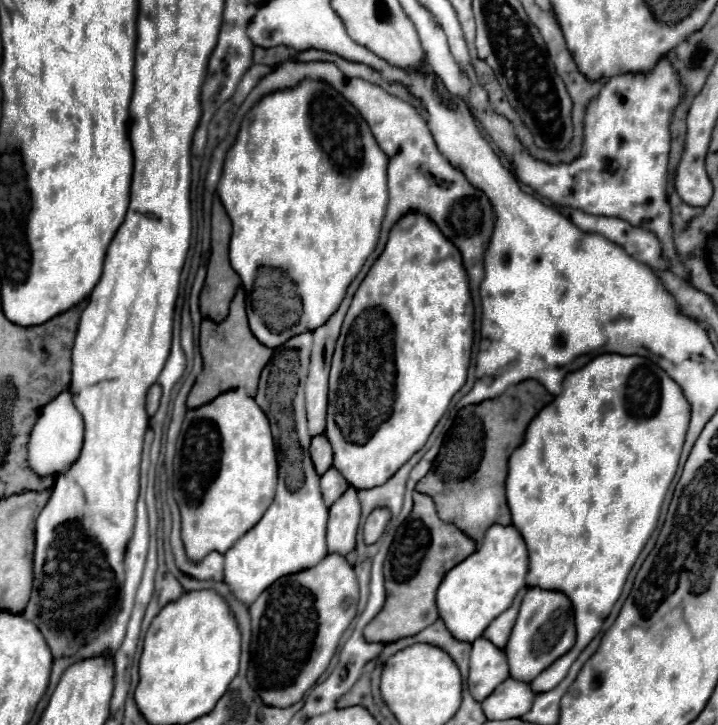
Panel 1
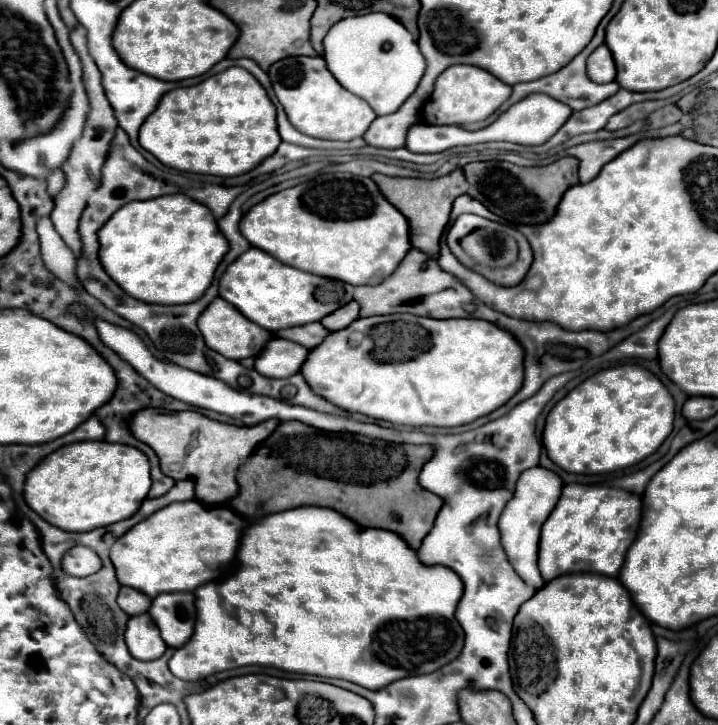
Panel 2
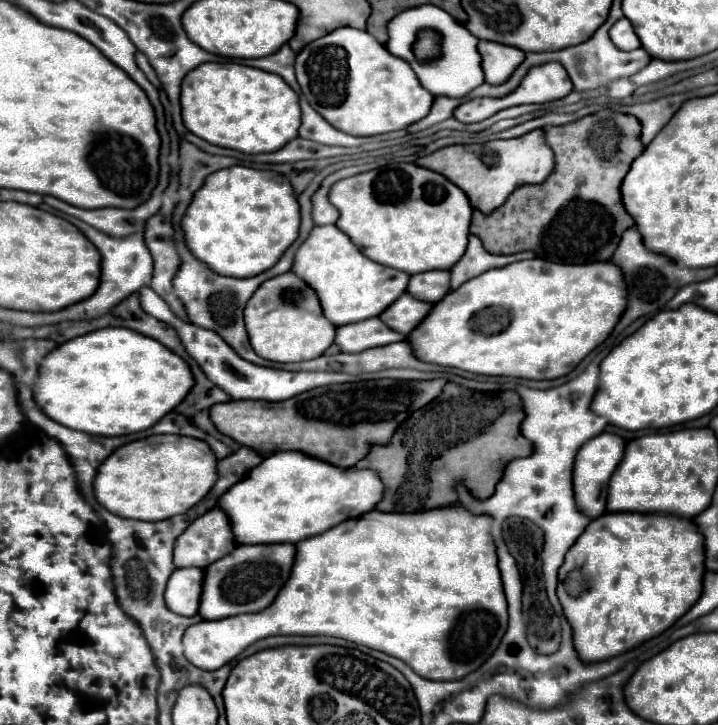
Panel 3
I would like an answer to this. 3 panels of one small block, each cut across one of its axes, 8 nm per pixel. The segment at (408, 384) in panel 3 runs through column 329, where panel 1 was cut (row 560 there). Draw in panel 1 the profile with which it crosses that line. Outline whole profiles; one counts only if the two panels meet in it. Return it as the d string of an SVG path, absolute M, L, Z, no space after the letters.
M414 492L414 508L410 516L396 530L394 542L384 562L386 578L386 604L380 614L364 628L368 642L394 642L404 636L412 636L438 618L436 590L444 574L468 558L476 550L476 542L462 534L462 530L442 522L430 496Z

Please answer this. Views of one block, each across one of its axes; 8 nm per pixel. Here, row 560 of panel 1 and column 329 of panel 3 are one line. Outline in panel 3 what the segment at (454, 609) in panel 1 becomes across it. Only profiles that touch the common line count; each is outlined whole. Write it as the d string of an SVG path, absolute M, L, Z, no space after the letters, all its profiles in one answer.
M276 452L262 460L260 466L252 468L244 480L234 484L218 502L228 510L232 518L232 530L236 530L236 542L240 544L272 544L272 542L300 542L304 538L322 534L324 530L348 520L362 516L376 508L382 500L384 484L376 470L350 470L338 468L320 458L312 458L304 452Z

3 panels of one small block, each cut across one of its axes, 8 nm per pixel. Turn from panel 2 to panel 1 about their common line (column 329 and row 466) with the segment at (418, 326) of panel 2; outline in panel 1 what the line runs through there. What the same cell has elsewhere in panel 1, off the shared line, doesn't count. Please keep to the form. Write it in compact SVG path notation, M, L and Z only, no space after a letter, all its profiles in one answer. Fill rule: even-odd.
M408 212L406 216L402 216L400 220L398 220L398 224L394 224L394 228L390 230L390 236L388 236L388 242L386 242L386 248L384 248L384 252L382 252L382 256L378 256L378 260L372 264L372 270L366 274L366 278L362 280L362 284L358 286L358 290L356 290L356 294L354 294L354 298L352 298L352 304L350 304L350 308L348 308L348 312L346 312L346 318L344 318L344 324L342 324L342 332L340 332L340 336L338 336L338 340L336 340L336 348L334 348L334 356L332 356L332 366L330 366L330 378L328 378L328 420L326 420L326 436L328 436L328 440L330 440L330 444L332 444L332 450L334 450L334 466L342 472L342 476L348 480L348 484L352 484L354 488L374 488L374 486L380 486L380 484L384 484L402 464L406 464L406 460L410 460L410 456L414 454L414 452L418 452L424 444L426 444L426 440L428 440L428 436L432 434L432 430L434 430L434 426L440 422L440 418L444 416L444 412L448 410L448 404L450 404L450 400L452 400L452 396L464 386L464 382L466 382L466 372L468 372L468 366L470 366L470 352L472 352L472 342L474 342L474 302L472 302L472 296L470 296L470 286L468 286L468 274L466 274L466 270L462 268L462 254L458 252L458 248L454 248L454 244L450 244L450 240L446 240L446 236L440 232L440 228L426 216L426 214L420 214L420 212ZM380 356L382 356L382 360L384 360L384 356L386 356L386 360L390 358L390 362L392 362L392 376L394 376L394 380L392 380L392 396L390 396L390 406L384 406L386 410L382 410L382 414L378 414L380 418L382 418L382 422L368 422L368 374L366 374L366 370L368 370L368 362L372 360L374 362L374 366L380 366Z

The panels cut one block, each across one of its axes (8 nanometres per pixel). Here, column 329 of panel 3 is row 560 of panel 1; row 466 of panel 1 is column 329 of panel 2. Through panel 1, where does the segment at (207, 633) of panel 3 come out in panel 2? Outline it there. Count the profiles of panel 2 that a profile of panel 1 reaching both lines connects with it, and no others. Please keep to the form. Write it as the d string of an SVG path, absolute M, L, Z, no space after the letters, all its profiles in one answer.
M302 506L302 508L292 508L286 512L268 514L262 520L250 520L250 526L242 534L242 542L240 542L236 558L238 558L240 566L230 578L226 578L222 582L212 580L212 582L206 582L194 590L196 610L198 610L194 634L192 634L190 642L184 644L182 648L178 648L168 662L170 672L176 678L196 682L196 680L202 680L210 674L222 672L222 670L258 664L258 666L270 666L270 668L278 668L278 670L286 670L286 672L314 674L314 676L324 676L324 678L342 678L342 680L356 682L356 684L370 688L370 690L380 690L380 688L384 688L400 678L430 674L430 672L450 664L462 652L464 632L454 616L456 606L458 606L462 592L464 592L462 580L456 578L456 574L450 568L444 568L440 564L424 566L418 560L418 554L398 534L392 534L390 530L356 526L356 522L350 522L350 518L342 516L340 512L336 512L332 508Z

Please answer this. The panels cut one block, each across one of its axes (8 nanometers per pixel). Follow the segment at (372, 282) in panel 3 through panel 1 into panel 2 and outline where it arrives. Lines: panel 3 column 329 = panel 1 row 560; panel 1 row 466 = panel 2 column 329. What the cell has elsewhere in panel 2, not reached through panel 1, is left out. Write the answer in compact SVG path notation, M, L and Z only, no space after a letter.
M250 248L248 252L244 252L226 268L220 278L220 298L234 304L248 320L270 332L318 322L326 314L332 314L340 306L348 304L352 300L352 294L354 286L336 282L332 278L316 278L310 272L286 266L260 248Z

